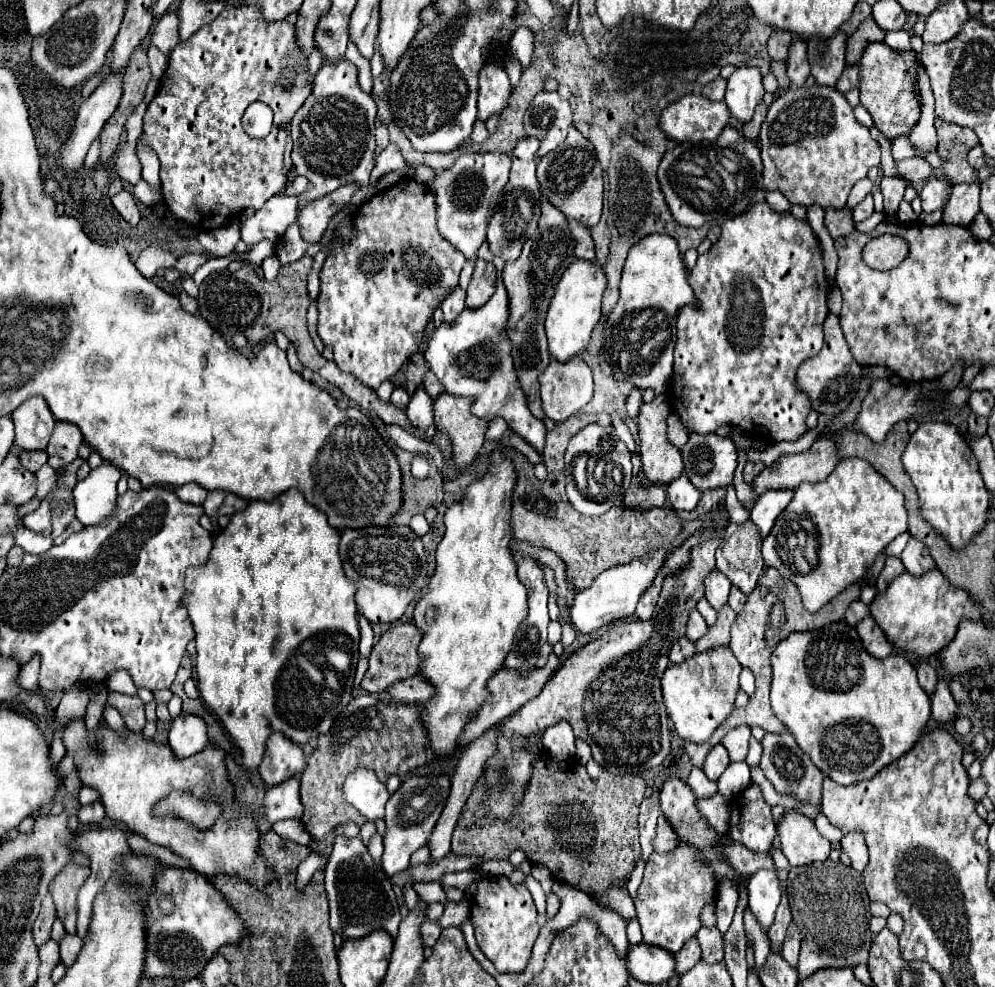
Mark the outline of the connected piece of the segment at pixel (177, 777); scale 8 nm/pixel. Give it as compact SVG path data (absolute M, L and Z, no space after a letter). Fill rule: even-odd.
M73 721L63 731L63 741L67 751L75 755L77 773L83 785L99 791L101 803L105 805L107 817L123 821L131 831L143 835L155 845L169 847L177 855L191 861L191 865L205 877L215 873L239 873L255 887L265 887L271 879L269 865L261 859L257 851L259 831L253 817L243 817L235 805L235 793L225 777L225 753L217 747L207 745L201 753L187 759L175 759L169 745L157 745L145 739L141 733L131 733L127 739L119 739L117 733L103 723L97 727L97 743L105 743L105 755L101 757L99 745L95 749L87 743L87 729L83 721ZM171 791L193 791L197 797L205 793L217 793L225 801L225 813L209 831L197 831L189 823L169 817L155 817L153 805L167 797Z

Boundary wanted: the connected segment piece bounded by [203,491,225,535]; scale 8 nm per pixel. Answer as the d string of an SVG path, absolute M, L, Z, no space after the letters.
M209 491L209 493L207 493L207 499L205 499L205 503L203 503L205 515L213 521L215 535L221 532L221 528L217 523L217 517L219 517L219 507L221 507L223 499L225 499L225 491Z

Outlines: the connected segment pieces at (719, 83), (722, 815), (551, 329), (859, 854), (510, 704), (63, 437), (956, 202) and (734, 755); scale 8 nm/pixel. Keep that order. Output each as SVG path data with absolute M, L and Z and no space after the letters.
M717 77L715 81L711 81L711 83L707 83L707 85L703 87L703 95L705 95L707 99L711 99L711 101L723 101L725 85L727 85L727 81L725 81L723 77Z
M715 793L707 799L699 799L699 811L707 819L707 823L715 827L717 833L729 831L729 801L721 793Z
M577 259L565 269L565 273L561 275L555 287L555 293L547 311L547 321L545 321L549 353L553 357L557 357L559 361L567 361L587 347L591 339L591 331L601 319L601 299L605 289L607 289L605 271L595 261Z
M851 831L841 839L841 849L851 857L851 867L855 871L863 871L867 863L867 847L865 847L865 837L859 831Z
M551 655L547 665L541 667L541 669L535 669L531 671L529 677L521 677L517 671L497 671L497 675L493 675L493 679L489 679L489 693L491 693L491 699L489 703L485 703L485 707L481 707L481 711L477 711L477 715L473 719L469 719L469 723L465 725L465 731L461 733L461 739L459 739L459 745L461 747L467 747L469 743L473 743L475 739L479 739L487 729L491 727L497 727L499 723L503 723L507 717L511 717L517 709L521 709L529 699L533 699L537 693L541 693L543 685L549 681L549 677L561 667L561 657L557 655Z
M55 423L55 431L51 435L51 441L47 445L49 453L49 465L53 469L65 469L69 463L77 459L77 449L83 443L83 435L79 427L73 427L71 423Z
M979 183L955 185L951 201L943 209L943 223L969 227L979 211Z
M735 727L733 731L729 731L723 737L721 743L727 747L731 761L745 761L747 747L749 747L749 737L751 737L749 727Z

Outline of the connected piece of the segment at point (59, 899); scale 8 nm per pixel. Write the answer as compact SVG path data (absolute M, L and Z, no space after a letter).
M67 863L61 873L51 881L49 891L57 907L57 919L63 921L67 933L75 933L77 921L77 891L87 881L89 867Z

